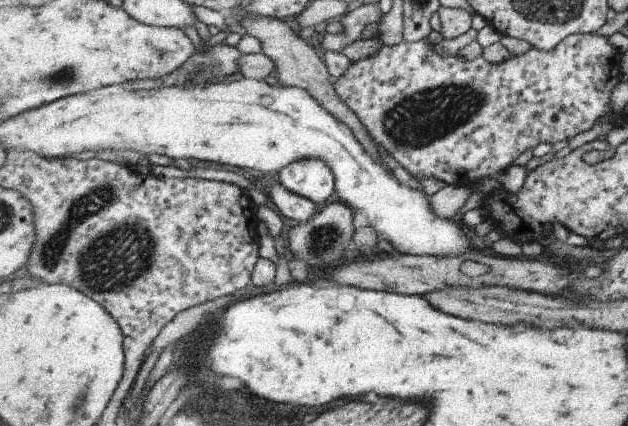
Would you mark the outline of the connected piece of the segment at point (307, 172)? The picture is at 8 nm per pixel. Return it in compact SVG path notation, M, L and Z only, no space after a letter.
M304 158L292 162L279 173L279 180L294 194L300 194L320 206L337 192L334 172L330 164L320 158Z

